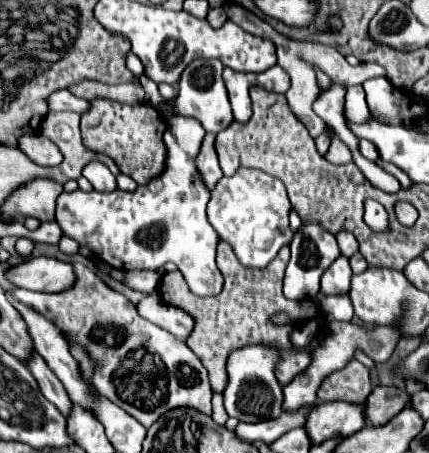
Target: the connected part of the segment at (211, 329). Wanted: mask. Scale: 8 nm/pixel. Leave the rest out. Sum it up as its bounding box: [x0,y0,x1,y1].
[159,242,319,392]

